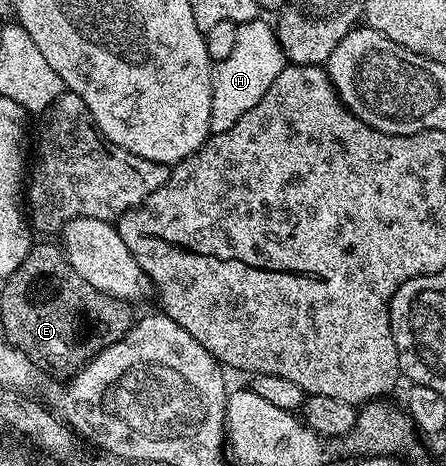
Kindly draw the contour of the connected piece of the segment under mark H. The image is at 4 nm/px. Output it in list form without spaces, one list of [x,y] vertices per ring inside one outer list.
[[[264,20],[245,22],[239,26],[237,44],[233,53],[225,56],[225,60],[214,63],[211,72],[211,132],[225,132],[225,128],[233,128],[265,92],[269,92],[269,84],[277,80],[277,72],[285,65],[283,49],[274,25]]]

